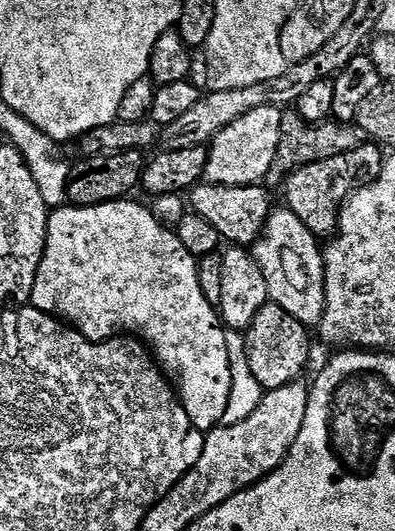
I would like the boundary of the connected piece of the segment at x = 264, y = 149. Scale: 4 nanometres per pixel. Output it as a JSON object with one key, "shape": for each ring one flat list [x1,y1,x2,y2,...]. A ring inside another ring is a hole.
{"shape":[[276,105,255,107,243,119,237,119,219,136,213,138,209,149,209,166,205,177,215,185,256,185,273,169,283,145,282,110]]}

